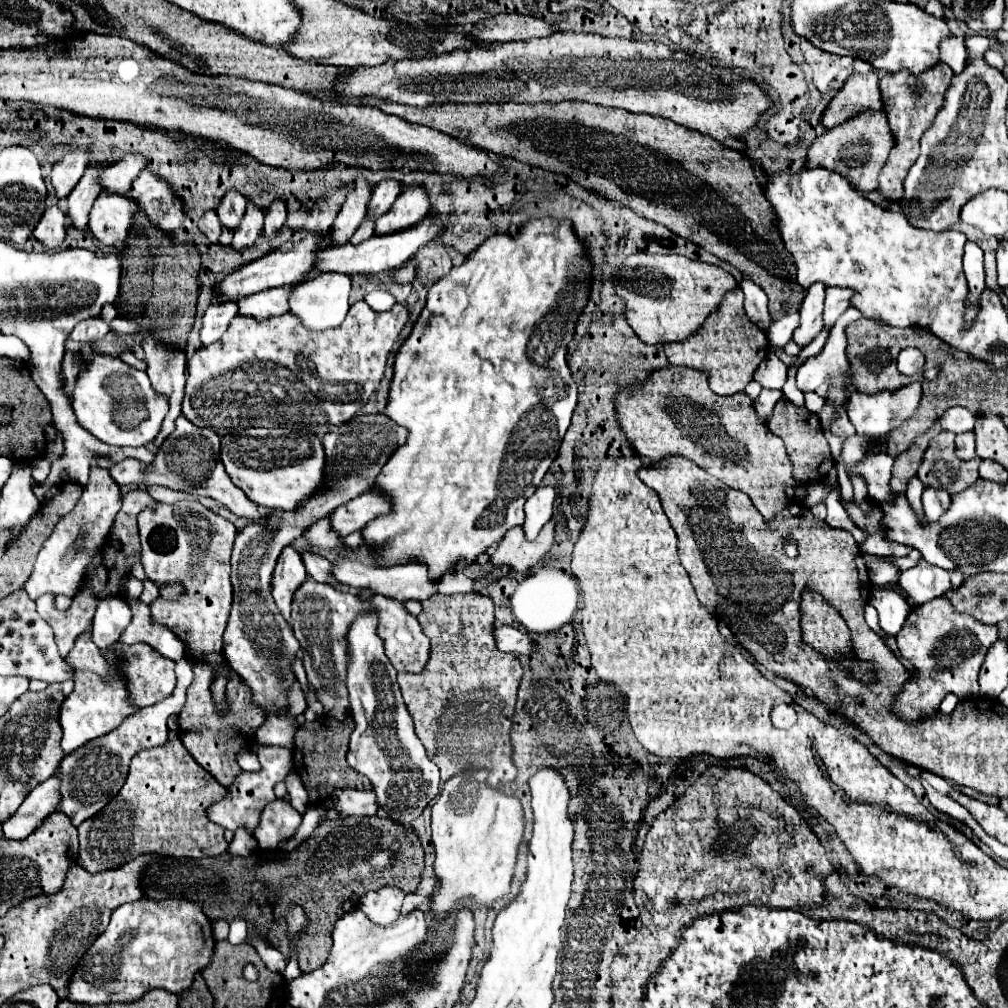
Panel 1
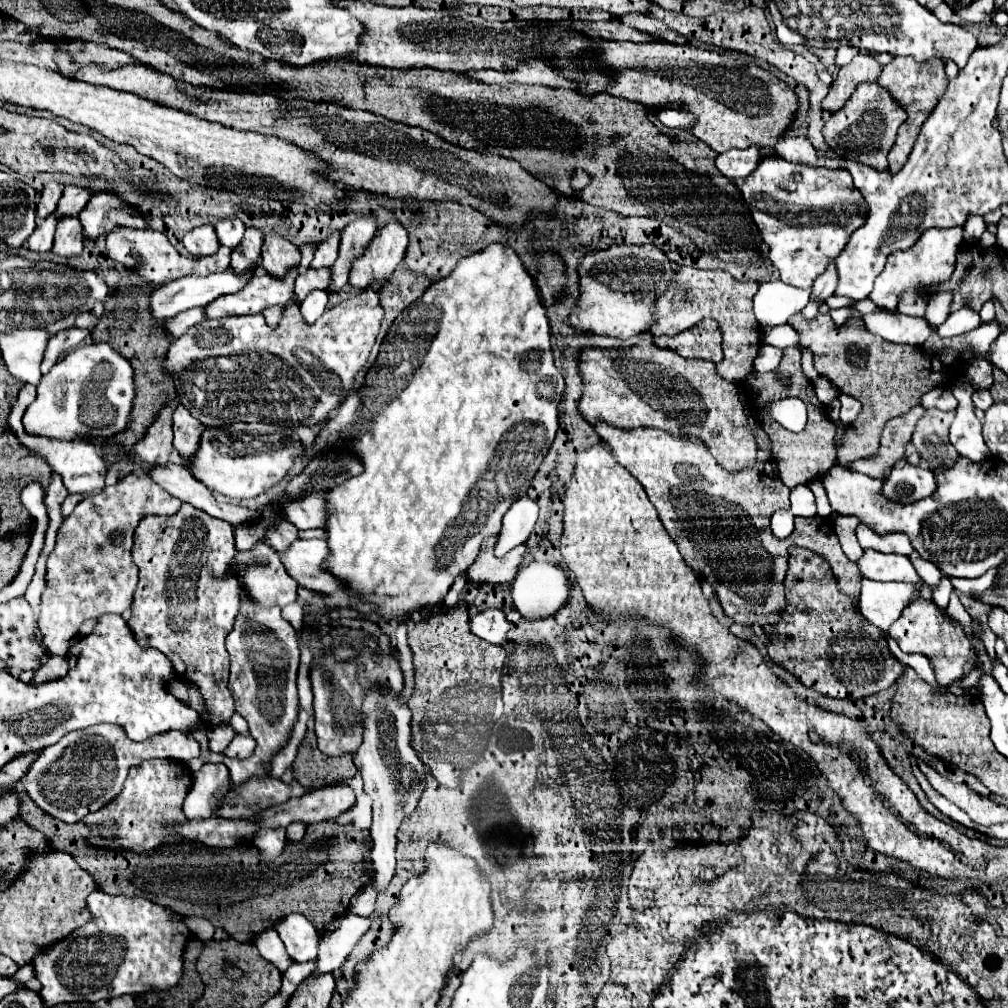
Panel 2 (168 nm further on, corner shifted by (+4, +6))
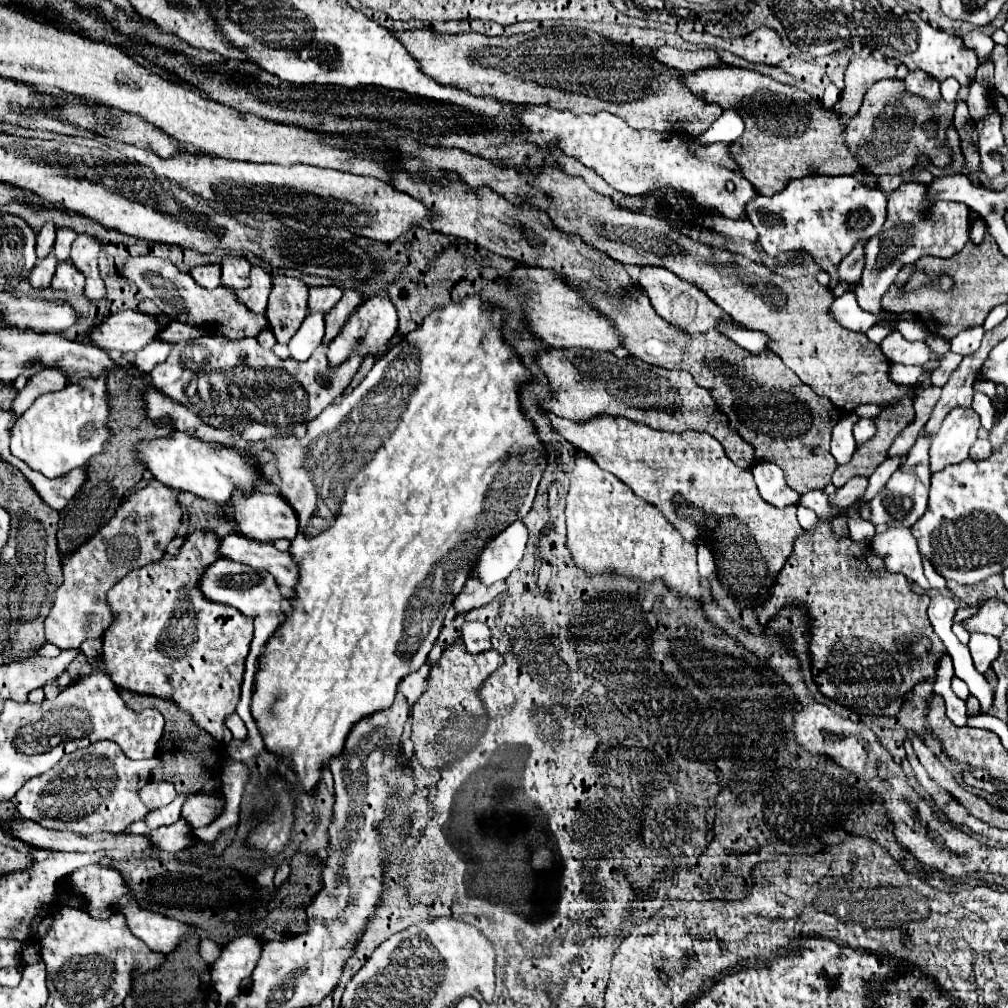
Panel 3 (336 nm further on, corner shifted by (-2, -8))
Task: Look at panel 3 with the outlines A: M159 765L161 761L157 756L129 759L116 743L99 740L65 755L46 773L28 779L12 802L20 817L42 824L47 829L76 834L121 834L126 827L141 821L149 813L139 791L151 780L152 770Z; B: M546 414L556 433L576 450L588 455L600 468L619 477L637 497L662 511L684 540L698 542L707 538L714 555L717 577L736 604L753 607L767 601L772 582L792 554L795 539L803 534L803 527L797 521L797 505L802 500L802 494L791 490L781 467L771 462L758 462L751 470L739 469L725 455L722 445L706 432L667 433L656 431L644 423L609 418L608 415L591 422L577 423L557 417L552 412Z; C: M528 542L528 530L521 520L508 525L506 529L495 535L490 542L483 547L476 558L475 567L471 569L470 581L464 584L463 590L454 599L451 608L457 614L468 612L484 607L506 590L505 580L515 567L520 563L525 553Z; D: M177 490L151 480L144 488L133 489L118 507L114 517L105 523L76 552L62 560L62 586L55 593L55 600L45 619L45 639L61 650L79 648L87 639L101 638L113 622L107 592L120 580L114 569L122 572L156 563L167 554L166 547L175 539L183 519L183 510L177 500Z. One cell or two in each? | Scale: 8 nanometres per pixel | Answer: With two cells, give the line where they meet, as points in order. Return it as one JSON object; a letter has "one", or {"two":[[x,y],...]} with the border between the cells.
{"A":"one","B":{"two":[[751,469],[751,474],[759,494],[769,504],[779,508],[791,505],[796,506]]},"C":{"two":[[470,578],[475,578],[487,586],[493,582],[504,580]]},"D":"one"}

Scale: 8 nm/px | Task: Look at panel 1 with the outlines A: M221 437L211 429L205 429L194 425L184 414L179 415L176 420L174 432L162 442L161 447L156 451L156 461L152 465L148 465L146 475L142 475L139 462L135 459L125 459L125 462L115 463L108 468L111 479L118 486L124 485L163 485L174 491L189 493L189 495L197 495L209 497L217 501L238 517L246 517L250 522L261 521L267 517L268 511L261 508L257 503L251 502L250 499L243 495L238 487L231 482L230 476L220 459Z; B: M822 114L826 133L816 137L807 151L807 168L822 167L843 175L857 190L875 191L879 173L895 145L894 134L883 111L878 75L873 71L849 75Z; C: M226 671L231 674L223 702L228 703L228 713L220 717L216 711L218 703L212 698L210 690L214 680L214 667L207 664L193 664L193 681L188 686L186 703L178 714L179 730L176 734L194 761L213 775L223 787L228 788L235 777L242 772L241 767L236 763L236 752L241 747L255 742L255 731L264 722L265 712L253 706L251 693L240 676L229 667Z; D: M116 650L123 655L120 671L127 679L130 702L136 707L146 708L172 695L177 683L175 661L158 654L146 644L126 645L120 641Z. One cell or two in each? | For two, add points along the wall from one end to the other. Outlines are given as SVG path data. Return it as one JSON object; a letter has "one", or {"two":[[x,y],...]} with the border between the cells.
{"A":"one","B":{"two":[[882,109],[866,108],[827,130]]},"C":"one","D":"one"}

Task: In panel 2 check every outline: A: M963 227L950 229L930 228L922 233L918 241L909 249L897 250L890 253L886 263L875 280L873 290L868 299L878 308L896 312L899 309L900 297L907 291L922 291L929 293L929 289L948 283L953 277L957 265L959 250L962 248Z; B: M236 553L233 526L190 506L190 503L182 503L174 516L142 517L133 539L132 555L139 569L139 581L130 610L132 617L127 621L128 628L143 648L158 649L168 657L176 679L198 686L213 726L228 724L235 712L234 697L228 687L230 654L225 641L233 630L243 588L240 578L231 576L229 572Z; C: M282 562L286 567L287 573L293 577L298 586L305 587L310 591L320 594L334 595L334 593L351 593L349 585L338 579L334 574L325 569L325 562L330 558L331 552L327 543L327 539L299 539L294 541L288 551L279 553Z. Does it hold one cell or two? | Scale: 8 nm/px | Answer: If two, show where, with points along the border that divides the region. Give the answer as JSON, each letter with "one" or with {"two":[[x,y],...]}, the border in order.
{"A":"one","B":"one","C":"one"}

